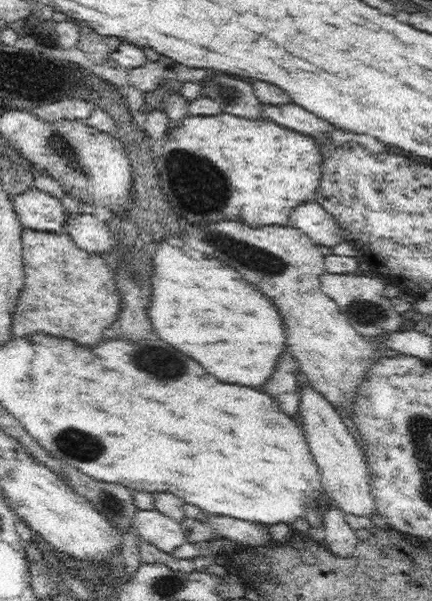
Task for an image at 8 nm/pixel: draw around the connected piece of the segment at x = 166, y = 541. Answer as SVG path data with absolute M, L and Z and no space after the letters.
M156 508L136 511L132 526L141 539L166 553L172 553L186 542L186 532L181 522L170 519Z

